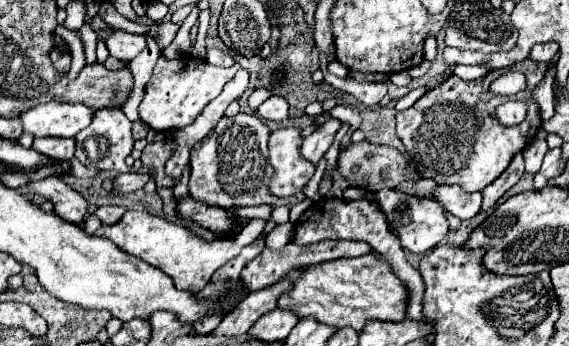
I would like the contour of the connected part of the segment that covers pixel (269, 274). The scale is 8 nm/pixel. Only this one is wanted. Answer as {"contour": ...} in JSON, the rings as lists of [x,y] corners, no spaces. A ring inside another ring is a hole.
{"contour":[[[320,241],[312,247],[300,247],[296,243],[288,243],[286,247],[282,247],[278,251],[274,251],[270,247],[264,247],[262,253],[256,259],[252,259],[244,265],[244,269],[240,273],[240,283],[244,285],[244,291],[252,293],[252,291],[258,291],[258,289],[264,289],[264,287],[270,287],[270,285],[278,283],[282,277],[286,277],[296,267],[318,265],[318,263],[332,261],[332,259],[342,259],[342,257],[360,257],[360,255],[370,253],[370,251],[372,251],[372,247],[368,247],[366,243],[360,243],[360,241]]]}

